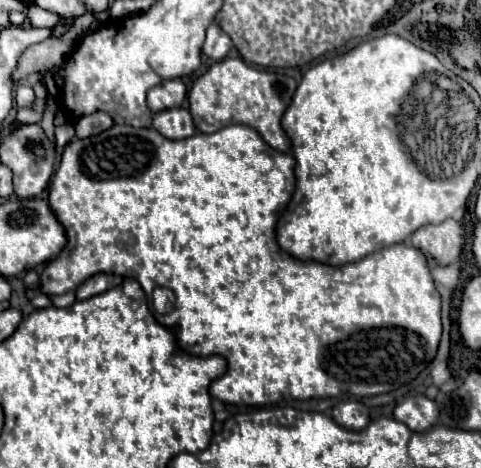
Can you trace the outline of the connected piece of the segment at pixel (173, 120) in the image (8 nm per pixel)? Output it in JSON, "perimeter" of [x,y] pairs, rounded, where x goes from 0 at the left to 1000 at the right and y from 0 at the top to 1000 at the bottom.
{"perimeter":[[[349,231],[349,235],[324,239],[316,269],[320,278],[328,278],[337,291],[353,299],[378,299],[407,282],[399,248],[387,231]]]}

